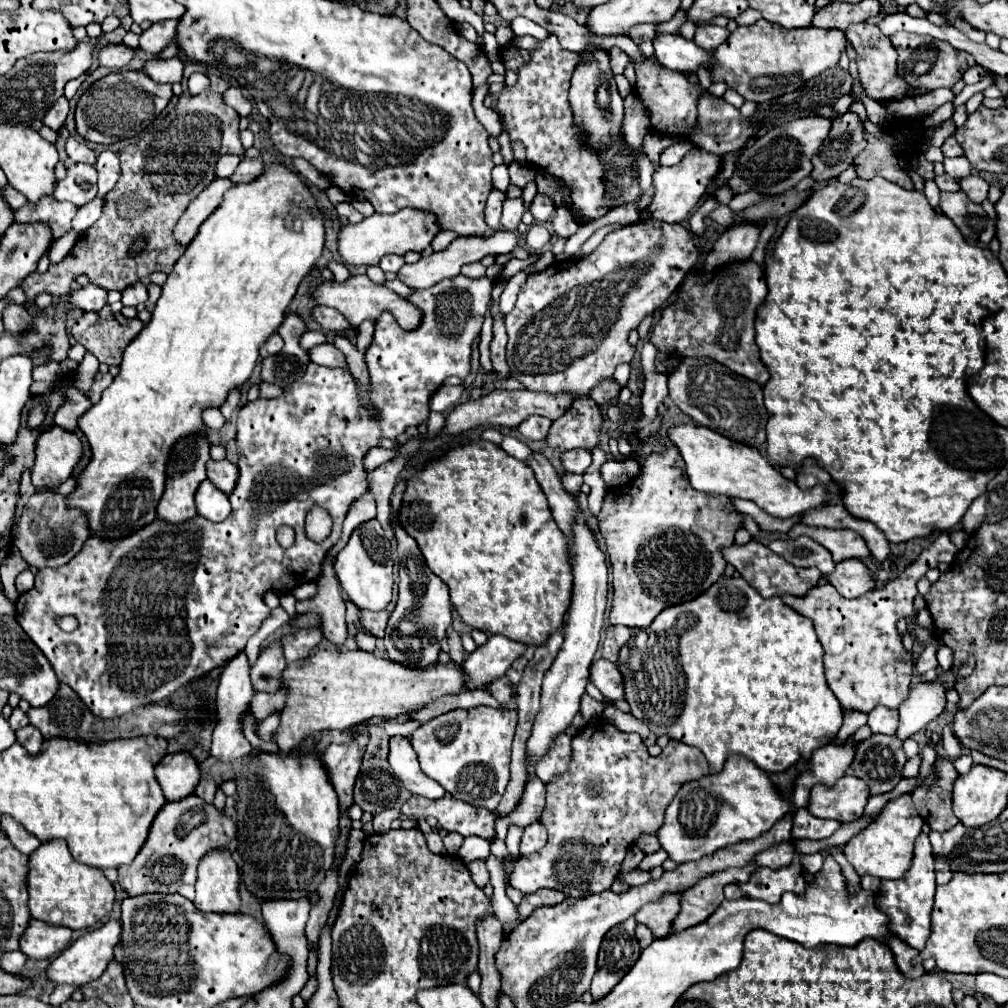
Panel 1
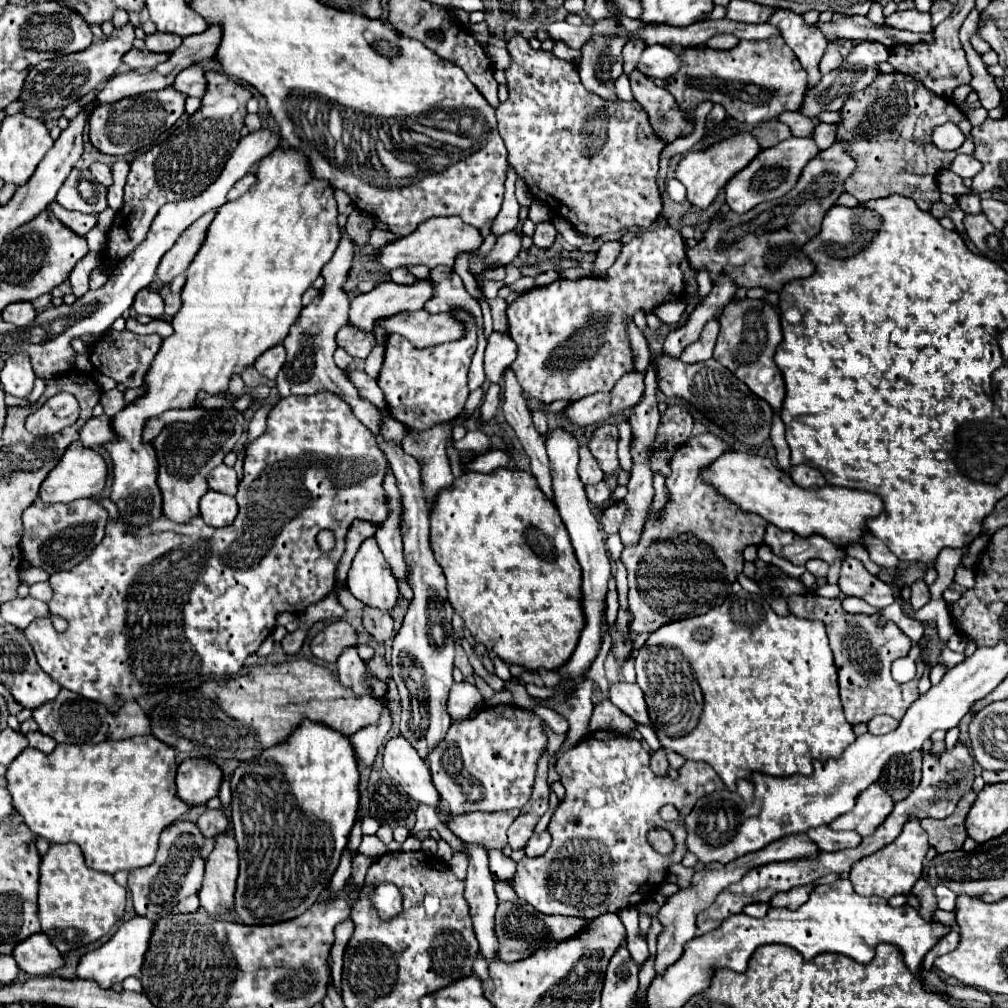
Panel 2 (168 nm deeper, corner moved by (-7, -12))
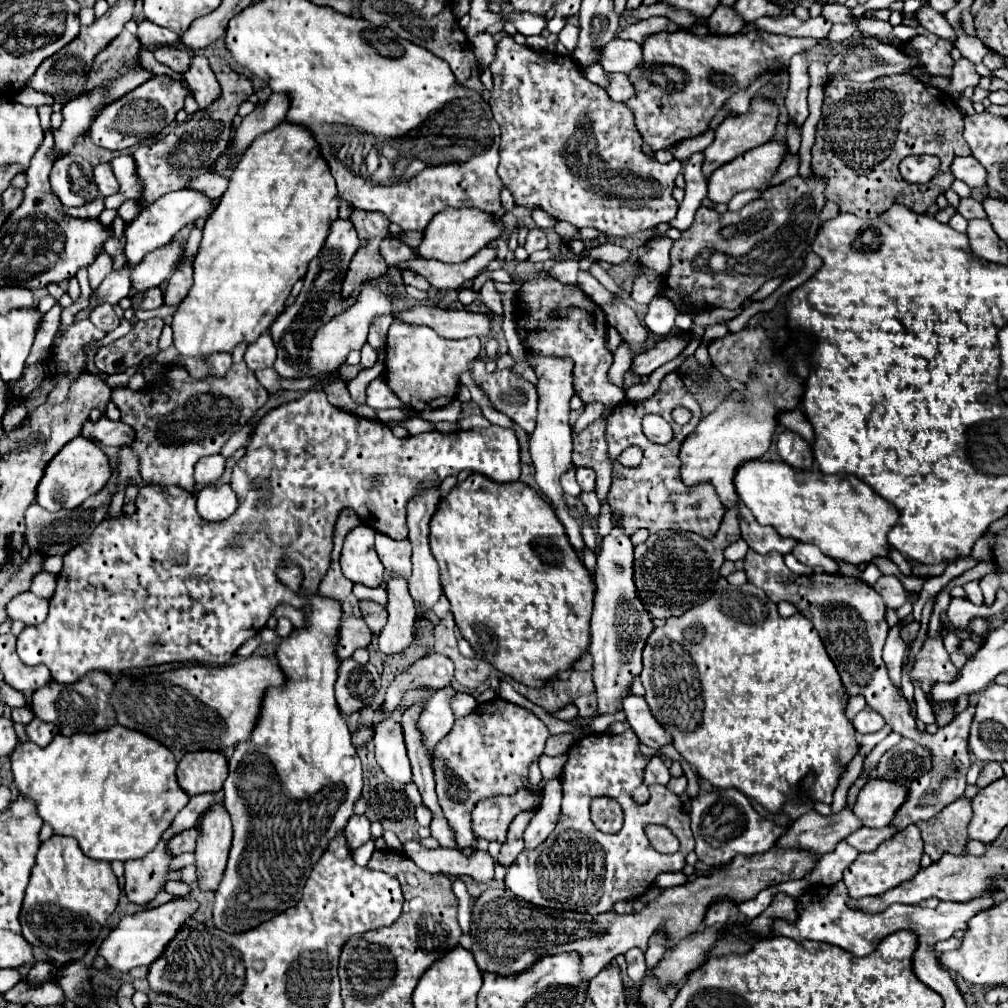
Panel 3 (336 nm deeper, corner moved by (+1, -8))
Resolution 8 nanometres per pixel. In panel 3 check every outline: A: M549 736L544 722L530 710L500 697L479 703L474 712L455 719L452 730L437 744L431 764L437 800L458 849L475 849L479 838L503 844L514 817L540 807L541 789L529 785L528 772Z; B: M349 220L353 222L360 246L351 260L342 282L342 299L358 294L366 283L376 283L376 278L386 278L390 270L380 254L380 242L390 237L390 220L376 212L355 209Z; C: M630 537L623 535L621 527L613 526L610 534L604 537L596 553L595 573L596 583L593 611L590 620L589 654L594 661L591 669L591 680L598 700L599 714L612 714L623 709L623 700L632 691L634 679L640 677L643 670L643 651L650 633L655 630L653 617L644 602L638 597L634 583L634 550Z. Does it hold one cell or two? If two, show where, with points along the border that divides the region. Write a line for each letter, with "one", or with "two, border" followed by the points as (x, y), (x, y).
A: two, border (529, 786), (520, 787), (509, 795), (482, 799), (470, 813), (471, 830), (477, 838)
B: one
C: one

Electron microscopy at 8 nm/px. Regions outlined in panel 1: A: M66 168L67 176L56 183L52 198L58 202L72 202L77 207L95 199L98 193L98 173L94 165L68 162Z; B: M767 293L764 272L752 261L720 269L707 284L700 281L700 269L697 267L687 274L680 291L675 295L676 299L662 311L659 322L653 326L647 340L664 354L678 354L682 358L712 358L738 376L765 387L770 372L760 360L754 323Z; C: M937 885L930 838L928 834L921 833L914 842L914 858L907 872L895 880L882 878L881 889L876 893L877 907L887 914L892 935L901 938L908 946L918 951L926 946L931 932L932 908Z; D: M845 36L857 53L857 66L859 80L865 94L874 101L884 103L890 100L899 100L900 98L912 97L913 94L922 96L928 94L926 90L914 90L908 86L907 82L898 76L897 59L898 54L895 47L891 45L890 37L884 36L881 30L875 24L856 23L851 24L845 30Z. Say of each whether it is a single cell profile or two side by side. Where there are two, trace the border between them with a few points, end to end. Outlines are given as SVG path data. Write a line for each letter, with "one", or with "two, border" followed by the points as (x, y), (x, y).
A: one
B: one
C: one
D: one

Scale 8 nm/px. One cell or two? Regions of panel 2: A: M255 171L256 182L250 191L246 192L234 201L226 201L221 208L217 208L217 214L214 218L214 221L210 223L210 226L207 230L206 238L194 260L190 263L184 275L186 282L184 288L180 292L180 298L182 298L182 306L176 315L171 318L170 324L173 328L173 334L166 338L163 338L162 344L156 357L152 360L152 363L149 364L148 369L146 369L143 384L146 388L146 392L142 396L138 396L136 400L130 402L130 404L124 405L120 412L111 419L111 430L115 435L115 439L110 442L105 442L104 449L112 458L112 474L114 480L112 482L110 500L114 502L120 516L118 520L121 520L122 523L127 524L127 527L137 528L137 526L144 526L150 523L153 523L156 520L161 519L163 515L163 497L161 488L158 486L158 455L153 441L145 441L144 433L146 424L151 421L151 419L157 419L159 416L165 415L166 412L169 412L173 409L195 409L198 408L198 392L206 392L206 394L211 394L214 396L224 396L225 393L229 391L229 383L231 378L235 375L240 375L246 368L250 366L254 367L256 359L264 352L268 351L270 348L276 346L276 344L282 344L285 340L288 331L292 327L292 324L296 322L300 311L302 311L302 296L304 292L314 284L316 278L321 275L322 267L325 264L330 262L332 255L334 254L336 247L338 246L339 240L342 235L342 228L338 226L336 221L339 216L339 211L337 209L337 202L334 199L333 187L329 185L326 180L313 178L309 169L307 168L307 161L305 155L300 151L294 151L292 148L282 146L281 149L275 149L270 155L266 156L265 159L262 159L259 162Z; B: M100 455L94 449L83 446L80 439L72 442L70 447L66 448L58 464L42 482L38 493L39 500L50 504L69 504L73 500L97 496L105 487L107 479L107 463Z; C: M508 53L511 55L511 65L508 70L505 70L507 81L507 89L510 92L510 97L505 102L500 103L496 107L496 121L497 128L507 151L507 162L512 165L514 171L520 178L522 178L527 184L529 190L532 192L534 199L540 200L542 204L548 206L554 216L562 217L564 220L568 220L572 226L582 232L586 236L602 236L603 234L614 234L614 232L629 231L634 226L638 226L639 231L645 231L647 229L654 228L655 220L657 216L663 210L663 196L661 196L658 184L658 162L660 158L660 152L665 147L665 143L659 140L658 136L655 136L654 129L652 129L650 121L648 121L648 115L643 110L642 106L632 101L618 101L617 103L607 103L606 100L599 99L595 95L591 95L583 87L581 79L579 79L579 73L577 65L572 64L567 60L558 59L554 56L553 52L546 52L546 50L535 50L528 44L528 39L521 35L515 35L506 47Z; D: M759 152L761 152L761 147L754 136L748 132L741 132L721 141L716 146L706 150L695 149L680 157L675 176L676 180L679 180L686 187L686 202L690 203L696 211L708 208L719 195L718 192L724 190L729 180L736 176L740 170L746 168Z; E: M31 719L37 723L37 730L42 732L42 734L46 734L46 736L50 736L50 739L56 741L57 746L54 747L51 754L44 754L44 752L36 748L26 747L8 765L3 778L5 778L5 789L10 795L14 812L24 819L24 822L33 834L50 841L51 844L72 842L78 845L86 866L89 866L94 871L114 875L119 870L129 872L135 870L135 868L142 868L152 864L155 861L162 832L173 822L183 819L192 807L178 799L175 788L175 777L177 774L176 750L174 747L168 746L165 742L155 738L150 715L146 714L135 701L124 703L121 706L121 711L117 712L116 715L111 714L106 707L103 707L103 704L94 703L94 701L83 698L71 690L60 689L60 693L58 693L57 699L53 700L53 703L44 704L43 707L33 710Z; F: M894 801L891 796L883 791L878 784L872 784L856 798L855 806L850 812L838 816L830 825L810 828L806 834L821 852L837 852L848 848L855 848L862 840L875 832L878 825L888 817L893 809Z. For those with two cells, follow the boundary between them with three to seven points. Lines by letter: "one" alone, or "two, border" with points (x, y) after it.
A: one
B: one
C: one
D: one
E: two, border (152, 735), (133, 735), (120, 740), (97, 743), (57, 744)
F: two, border (829, 825), (830, 828), (835, 830), (853, 830), (863, 838)

